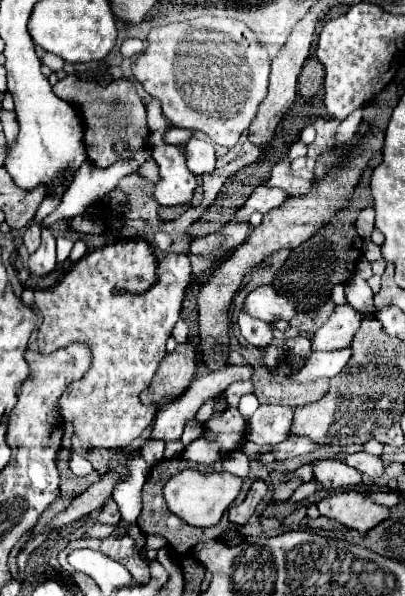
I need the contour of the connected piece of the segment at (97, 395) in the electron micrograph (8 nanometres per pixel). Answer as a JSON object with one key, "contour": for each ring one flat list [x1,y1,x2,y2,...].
{"contour":[[168,253,162,261,158,261,156,283,146,293,112,293,108,287,88,287,86,267,88,255,82,261,74,263,70,273,56,287,34,293,34,303,42,313,38,347,40,351,50,353,74,341,84,341,90,345,92,367,82,379,66,387,58,401,58,411,64,421,70,421,74,425,74,433,82,443,104,449,126,449,132,439,142,435,142,431,152,423,154,415,158,413,156,405,144,405,140,401,140,393,148,387,158,363,164,359,166,339,170,337,172,327,180,317,184,289,190,283,190,255]]}

